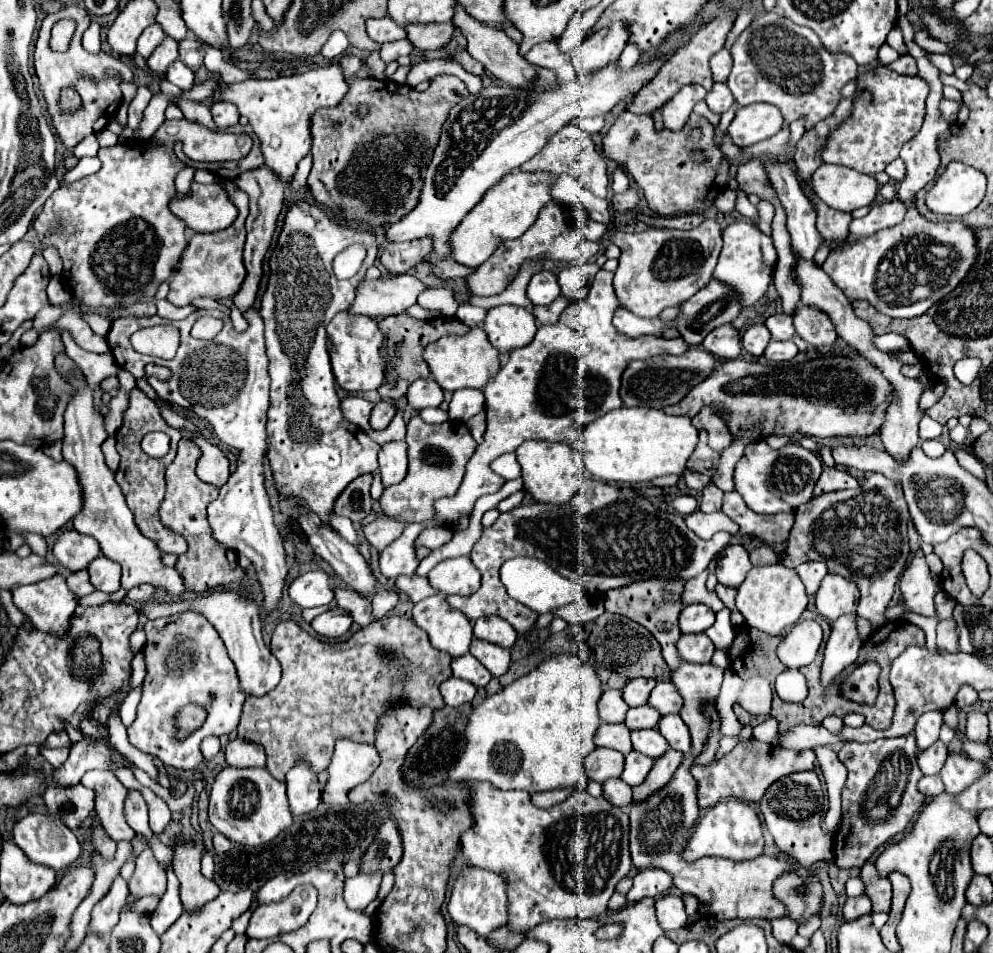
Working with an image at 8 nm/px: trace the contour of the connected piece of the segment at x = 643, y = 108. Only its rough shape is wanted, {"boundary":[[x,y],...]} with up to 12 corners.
{"boundary":[[735,14],[709,22],[627,110],[651,114],[681,84],[712,88],[709,66],[733,28]]}

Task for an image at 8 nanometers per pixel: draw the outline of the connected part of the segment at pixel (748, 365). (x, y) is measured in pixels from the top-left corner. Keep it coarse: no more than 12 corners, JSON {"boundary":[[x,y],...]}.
{"boundary":[[857,356],[729,360],[665,412],[733,438],[869,438],[891,382]]}

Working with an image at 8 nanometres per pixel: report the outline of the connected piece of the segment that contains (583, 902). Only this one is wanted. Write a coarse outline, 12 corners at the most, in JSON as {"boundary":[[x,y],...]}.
{"boundary":[[469,780],[467,864],[511,930],[599,918],[633,866],[623,808]]}

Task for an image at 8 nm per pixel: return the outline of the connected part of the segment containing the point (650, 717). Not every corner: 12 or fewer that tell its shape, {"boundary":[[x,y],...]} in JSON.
{"boundary":[[649,704],[629,708],[625,726],[629,730],[655,728],[659,712]]}

